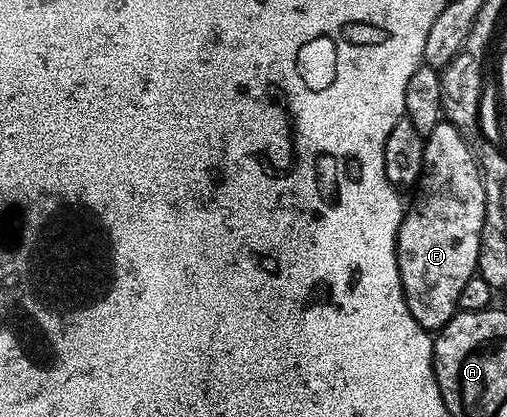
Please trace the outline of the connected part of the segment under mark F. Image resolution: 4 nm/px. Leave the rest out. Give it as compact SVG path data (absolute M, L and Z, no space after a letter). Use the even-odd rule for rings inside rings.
M443 119L425 138L424 167L420 190L422 194L414 201L414 206L405 210L402 226L398 232L396 251L398 252L398 270L402 280L402 290L408 303L408 311L412 311L412 319L420 323L427 331L437 331L454 318L459 312L458 300L460 291L464 291L464 283L475 276L480 255L480 235L484 227L484 183L481 169L474 159L470 144L462 137L456 126Z

